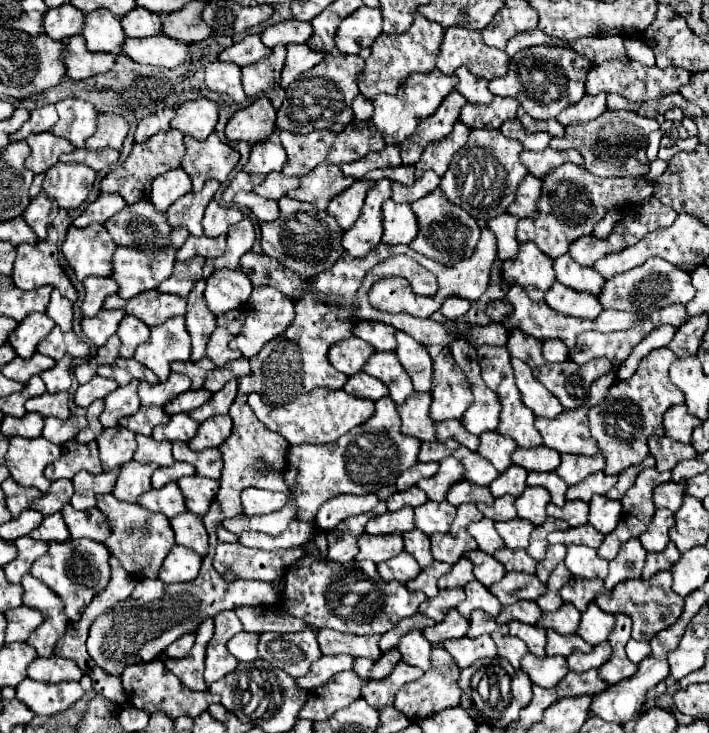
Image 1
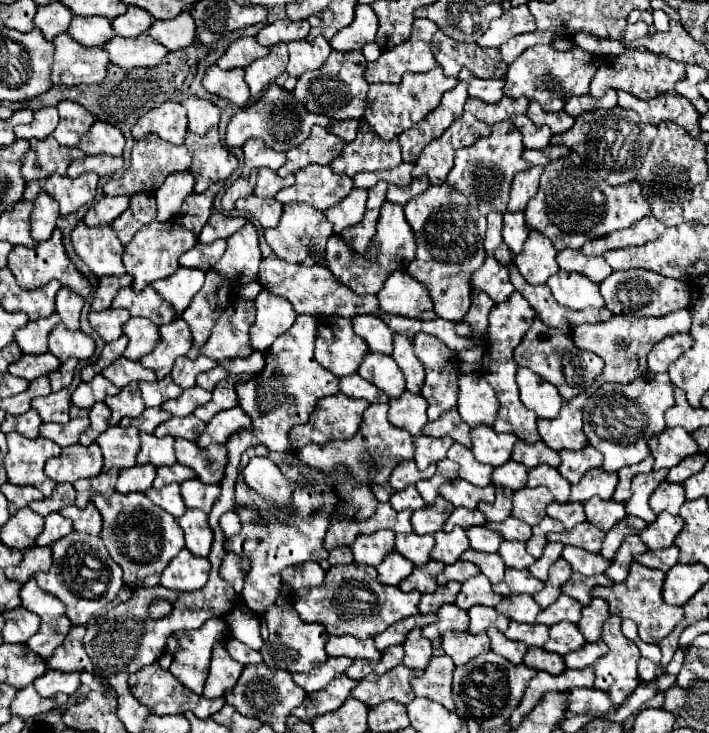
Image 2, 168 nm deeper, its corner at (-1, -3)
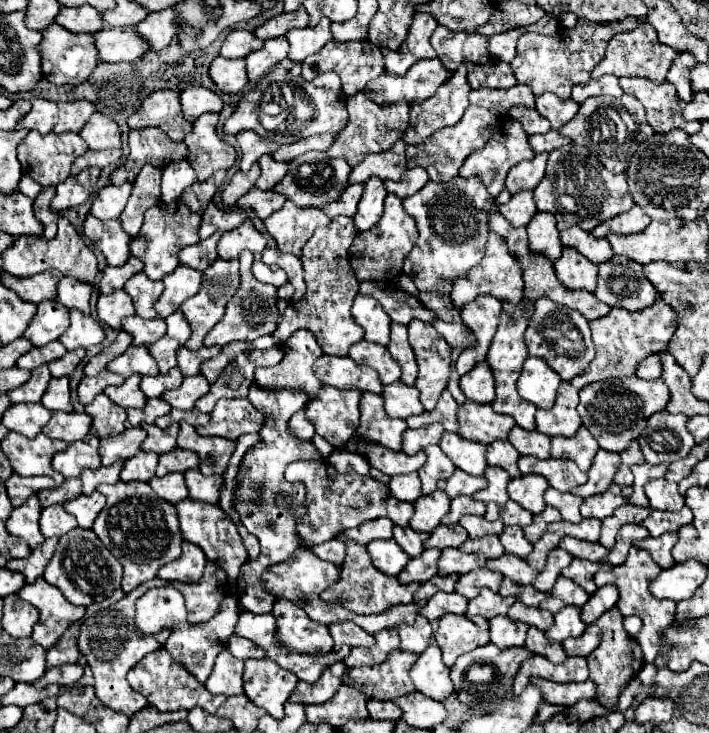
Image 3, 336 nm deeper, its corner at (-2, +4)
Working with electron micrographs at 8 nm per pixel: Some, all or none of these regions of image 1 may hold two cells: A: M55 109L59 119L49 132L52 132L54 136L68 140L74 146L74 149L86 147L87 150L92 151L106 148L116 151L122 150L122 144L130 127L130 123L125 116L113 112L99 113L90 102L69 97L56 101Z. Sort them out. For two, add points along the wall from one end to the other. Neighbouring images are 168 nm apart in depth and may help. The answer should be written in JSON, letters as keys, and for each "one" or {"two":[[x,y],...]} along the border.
{"A":{"two":[[99,113],[96,118],[94,131],[85,140],[85,146]]}}

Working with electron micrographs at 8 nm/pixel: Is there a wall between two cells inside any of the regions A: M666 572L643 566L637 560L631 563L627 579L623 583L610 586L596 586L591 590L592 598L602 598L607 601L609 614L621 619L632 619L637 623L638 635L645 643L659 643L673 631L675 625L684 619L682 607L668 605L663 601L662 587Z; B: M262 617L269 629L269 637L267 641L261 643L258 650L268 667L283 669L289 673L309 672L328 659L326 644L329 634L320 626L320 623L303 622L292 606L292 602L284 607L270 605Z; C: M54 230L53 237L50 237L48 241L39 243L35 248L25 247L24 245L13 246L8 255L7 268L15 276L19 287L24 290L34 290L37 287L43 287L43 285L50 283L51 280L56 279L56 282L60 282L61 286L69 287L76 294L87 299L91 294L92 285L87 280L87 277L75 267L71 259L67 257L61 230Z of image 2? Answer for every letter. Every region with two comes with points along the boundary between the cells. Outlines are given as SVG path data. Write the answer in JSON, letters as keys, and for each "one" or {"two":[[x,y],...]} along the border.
{"A":"one","B":"one","C":"one"}

